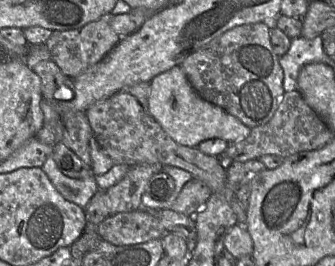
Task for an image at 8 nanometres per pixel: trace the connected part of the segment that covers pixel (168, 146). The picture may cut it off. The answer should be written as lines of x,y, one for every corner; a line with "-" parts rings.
150,82
137,83
92,104
85,111
93,135
102,151
116,165
131,167
140,164
162,164
188,171
193,178
205,183
212,193
223,194
237,217
237,225
244,225
246,211
235,198
235,193
226,186
226,171
222,162
218,157
202,153
197,147
175,142
149,114
149,94

